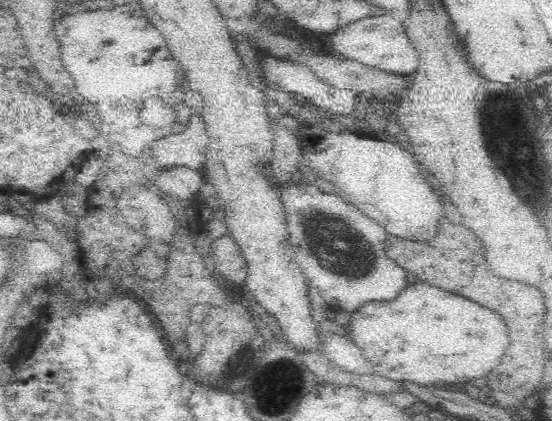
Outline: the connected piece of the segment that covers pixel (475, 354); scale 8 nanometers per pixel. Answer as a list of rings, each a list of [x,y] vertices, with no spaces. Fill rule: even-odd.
[[[410,284],[402,294],[390,302],[366,302],[350,316],[348,334],[352,342],[368,358],[370,374],[379,383],[393,384],[410,381],[417,385],[440,387],[448,382],[466,382],[486,376],[492,368],[498,366],[510,338],[506,334],[506,324],[500,314],[490,308],[478,306],[472,300],[466,300],[458,294],[434,288],[430,284]]]

